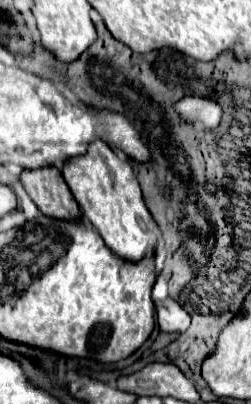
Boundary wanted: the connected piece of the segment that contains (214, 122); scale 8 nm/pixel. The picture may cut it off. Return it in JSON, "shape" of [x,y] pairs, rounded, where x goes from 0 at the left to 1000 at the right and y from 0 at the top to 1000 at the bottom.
{"shape":[[[729,243],[697,257],[697,272],[785,317],[865,317],[880,302],[880,267],[817,243]]]}

